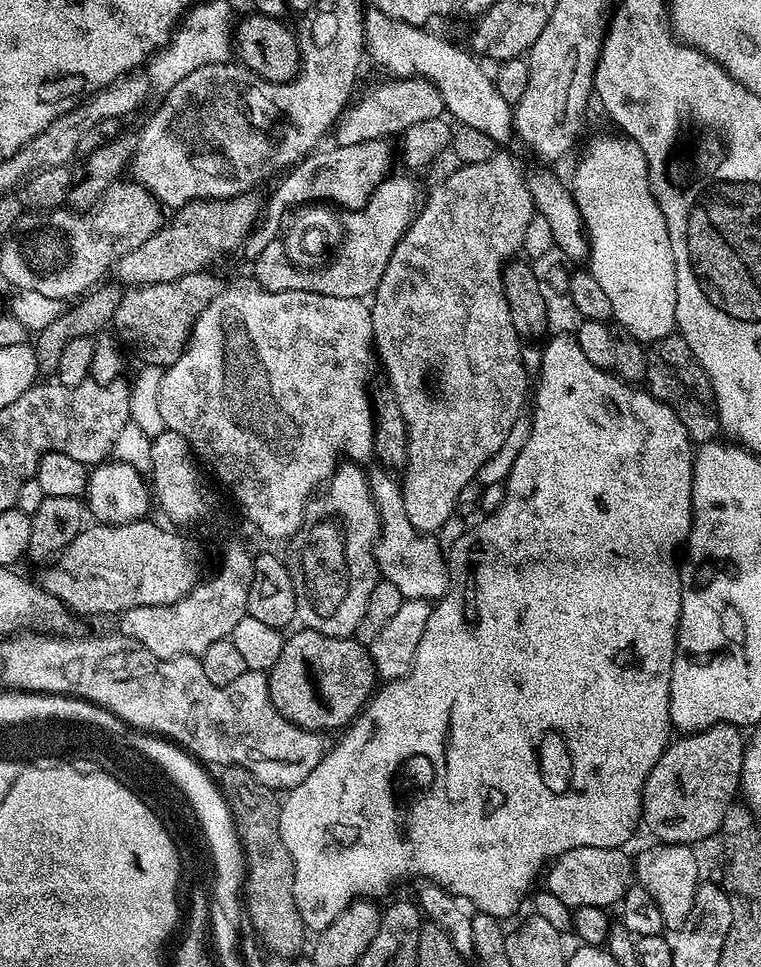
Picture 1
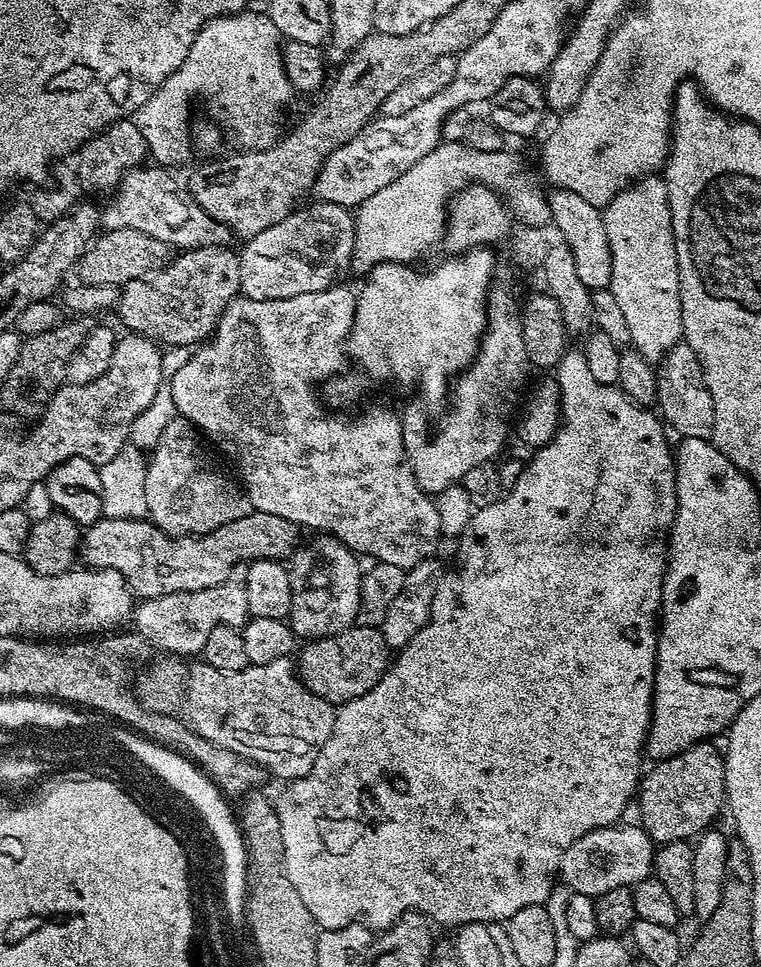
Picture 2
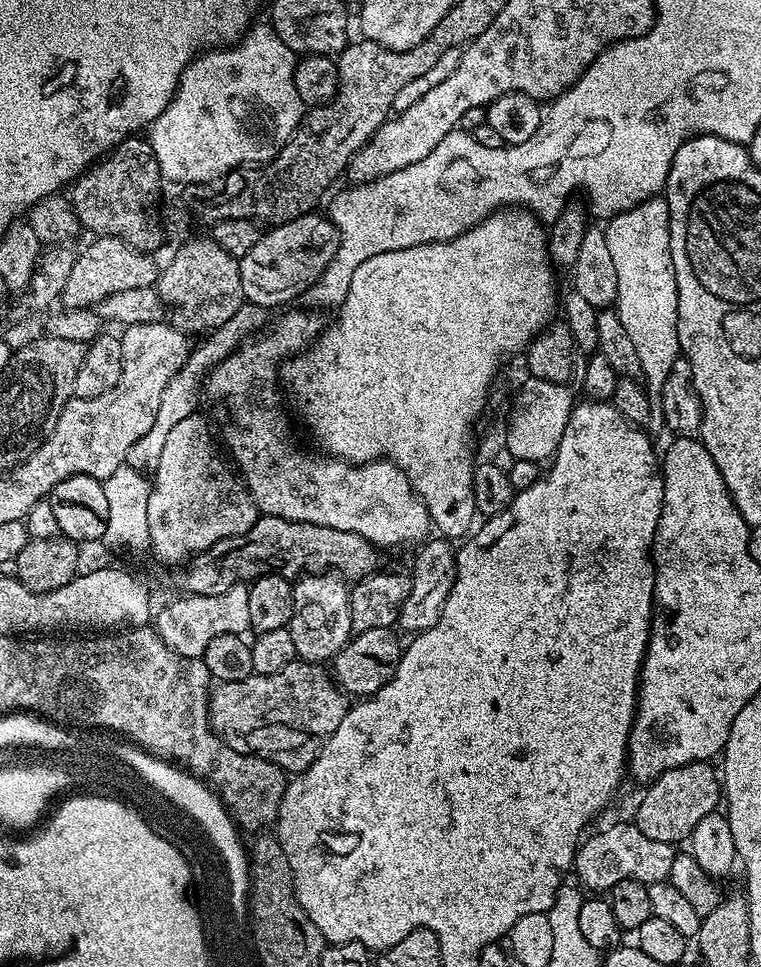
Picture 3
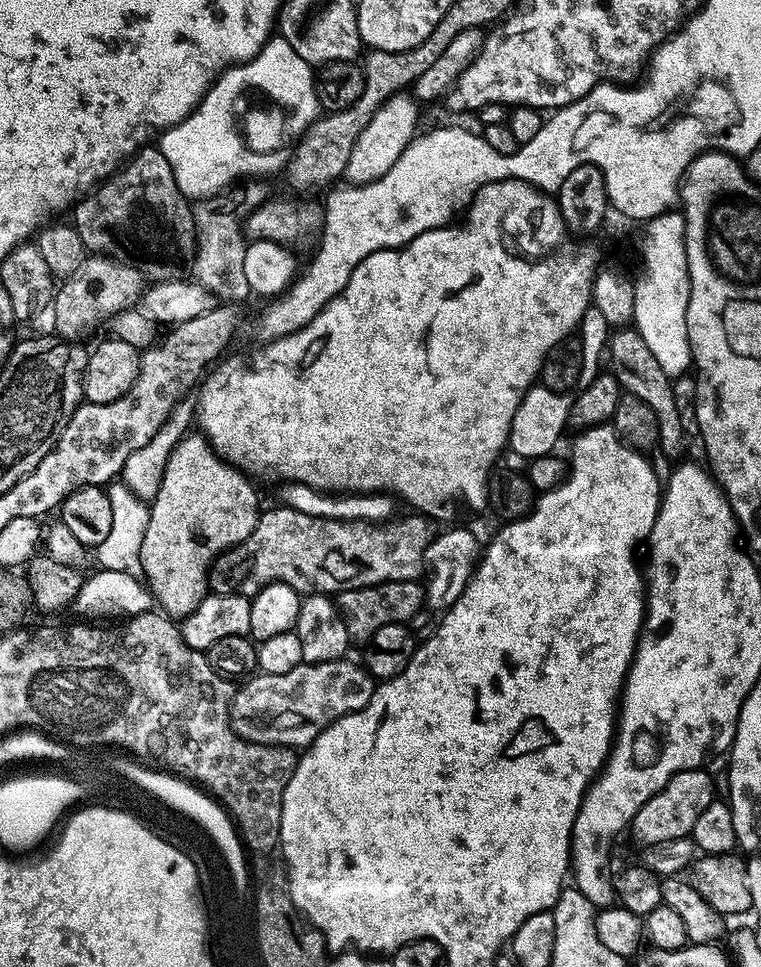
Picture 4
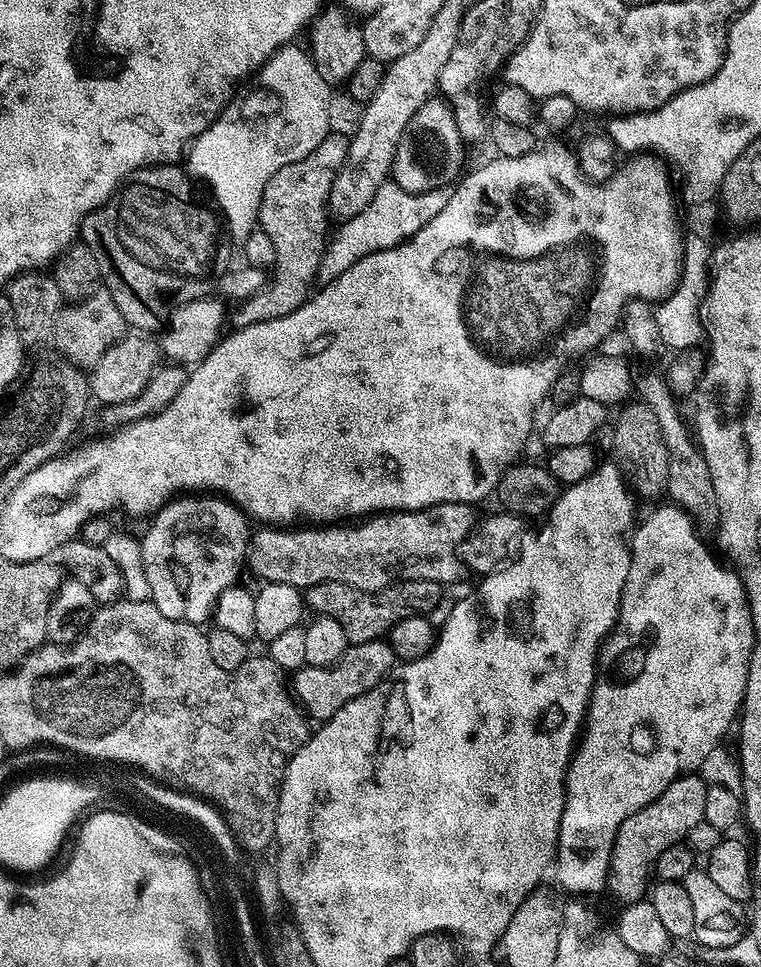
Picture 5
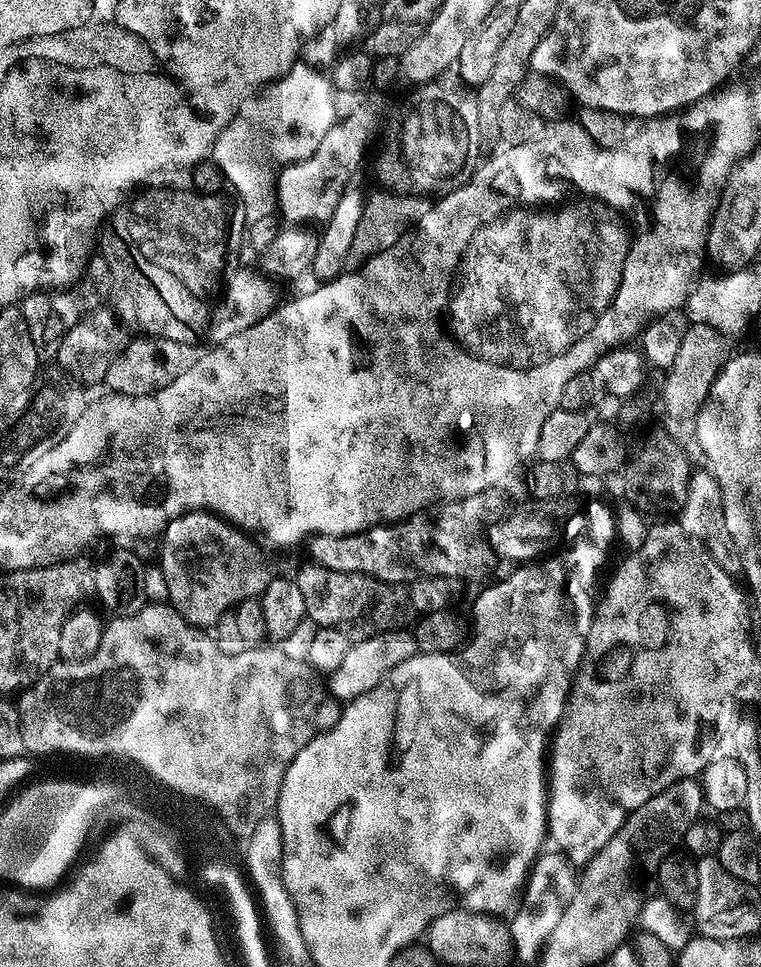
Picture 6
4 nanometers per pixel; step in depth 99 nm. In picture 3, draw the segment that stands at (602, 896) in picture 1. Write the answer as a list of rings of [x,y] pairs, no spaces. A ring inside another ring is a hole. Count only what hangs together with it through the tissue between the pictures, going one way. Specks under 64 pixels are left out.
[[[632,822],[612,824],[609,828],[602,829],[597,836],[590,836],[576,849],[574,873],[585,889],[593,888],[596,891],[593,893],[596,894],[603,893],[600,892],[603,888],[604,891],[610,890],[623,880],[637,880],[638,883],[647,885],[665,883],[670,874],[670,866],[678,854],[673,845],[646,838],[646,834],[642,834],[642,830],[638,830]]]

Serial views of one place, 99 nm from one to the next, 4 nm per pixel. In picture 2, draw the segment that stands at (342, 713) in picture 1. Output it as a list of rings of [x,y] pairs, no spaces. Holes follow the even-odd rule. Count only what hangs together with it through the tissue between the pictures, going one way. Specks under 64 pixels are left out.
[[[353,626],[336,636],[327,636],[322,640],[305,643],[299,649],[300,664],[298,660],[298,675],[307,688],[316,696],[328,701],[333,706],[341,706],[348,700],[354,700],[374,690],[376,683],[383,678],[390,667],[390,649],[384,636],[376,626]]]

